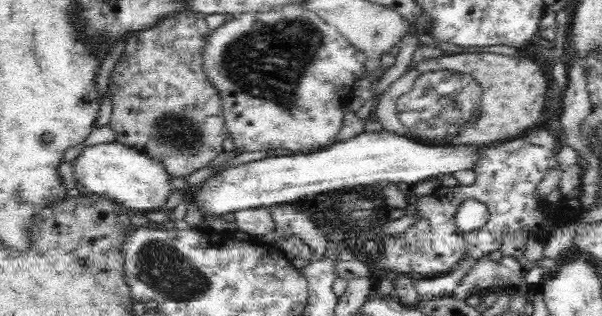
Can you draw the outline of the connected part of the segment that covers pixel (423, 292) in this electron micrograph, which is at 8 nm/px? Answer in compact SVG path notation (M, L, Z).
M460 261L459 265L450 274L436 275L414 281L413 286L420 300L437 298L438 296L452 295L459 279L470 270L471 261Z

